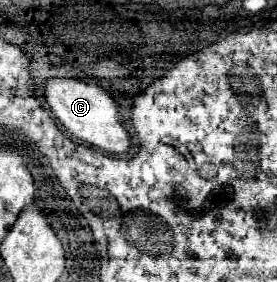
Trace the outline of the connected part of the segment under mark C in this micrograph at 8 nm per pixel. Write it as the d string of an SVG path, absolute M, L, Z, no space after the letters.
M52 78L46 80L46 102L52 114L62 122L66 132L70 132L72 136L110 154L126 154L132 148L132 138L124 126L124 118L118 110L118 102L112 96L112 92L104 90L102 86L80 82L80 80Z

